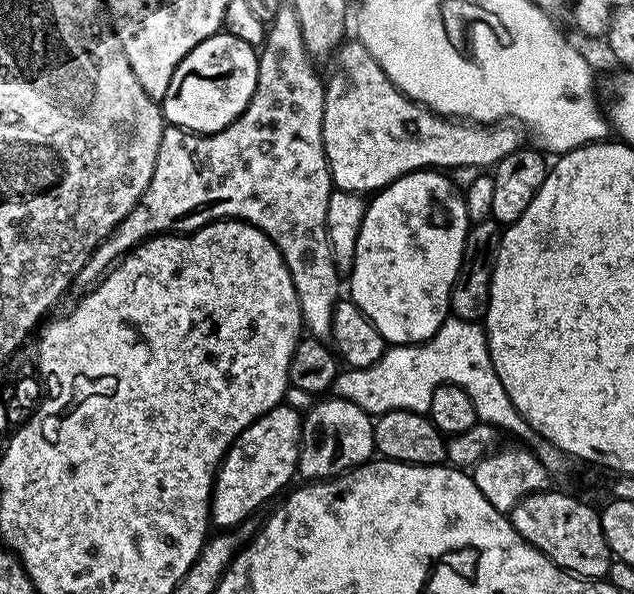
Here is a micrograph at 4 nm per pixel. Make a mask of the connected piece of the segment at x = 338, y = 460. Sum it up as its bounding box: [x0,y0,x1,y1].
[297,397,375,481]

